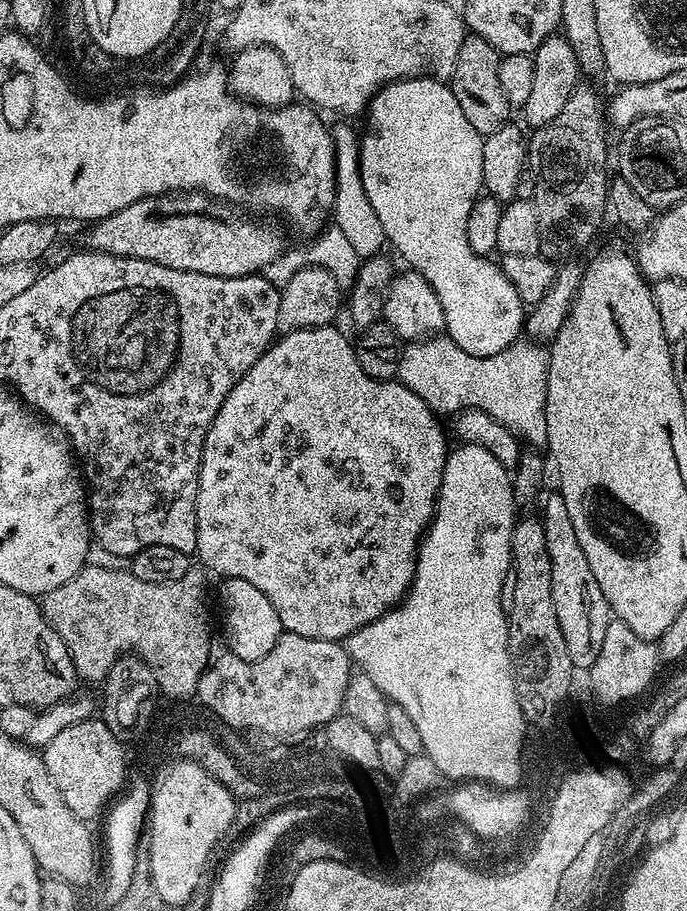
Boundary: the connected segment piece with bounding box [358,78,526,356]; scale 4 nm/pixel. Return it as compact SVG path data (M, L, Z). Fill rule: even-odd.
M431 78L395 80L393 84L385 84L372 97L372 102L366 109L367 116L368 121L364 124L364 136L362 132L358 140L360 177L362 178L362 186L366 190L366 198L370 198L370 206L374 206L374 214L378 214L378 222L382 222L385 241L391 247L392 244L396 247L397 254L408 263L405 265L411 271L422 274L422 278L426 278L426 282L430 282L434 294L438 294L438 302L442 302L444 332L458 346L462 346L462 350L466 350L466 354L489 356L490 354L498 354L502 350L506 350L512 344L517 343L525 331L526 305L524 299L518 294L518 290L514 290L514 282L510 282L510 278L506 278L503 267L497 261L495 264L495 259L478 255L468 241L470 210L474 206L474 202L480 199L484 186L484 175L482 174L482 146L484 145L484 137L478 134L478 130L474 130L474 126L470 126L470 121L466 119L466 114L462 114L462 106L455 94L452 93L451 87L445 81L433 80Z

